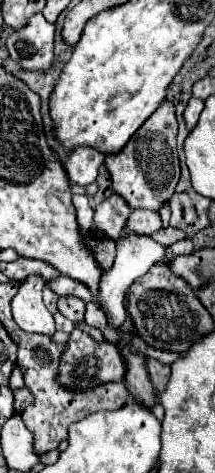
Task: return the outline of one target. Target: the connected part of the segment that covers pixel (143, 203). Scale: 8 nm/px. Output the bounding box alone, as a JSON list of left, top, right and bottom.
[105,100,179,210]

